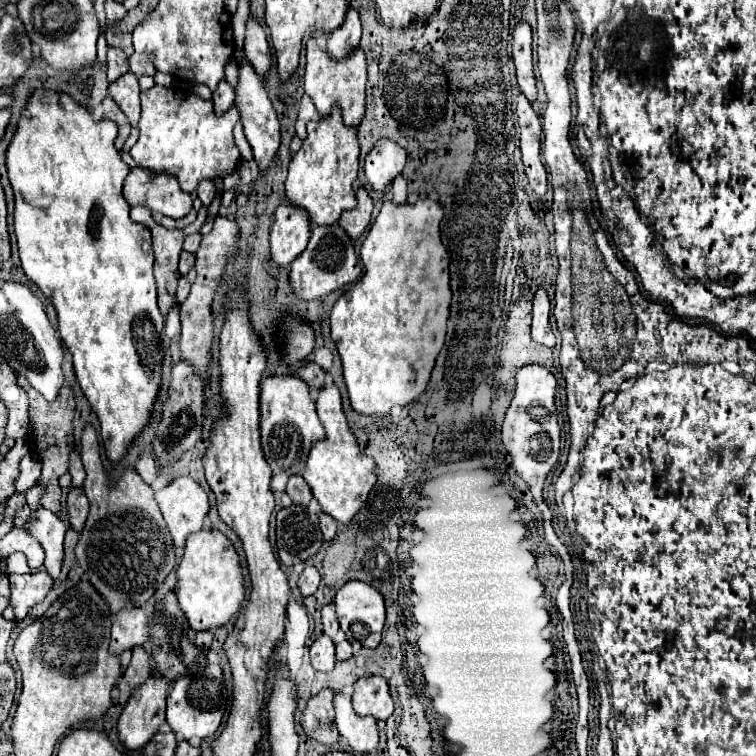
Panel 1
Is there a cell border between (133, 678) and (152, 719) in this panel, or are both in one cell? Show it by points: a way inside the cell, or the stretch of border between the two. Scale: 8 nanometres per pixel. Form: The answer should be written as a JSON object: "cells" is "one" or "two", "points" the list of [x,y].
{"cells":"two","points":[[123,708],[126,706],[132,691],[136,687],[140,687],[150,677]]}

